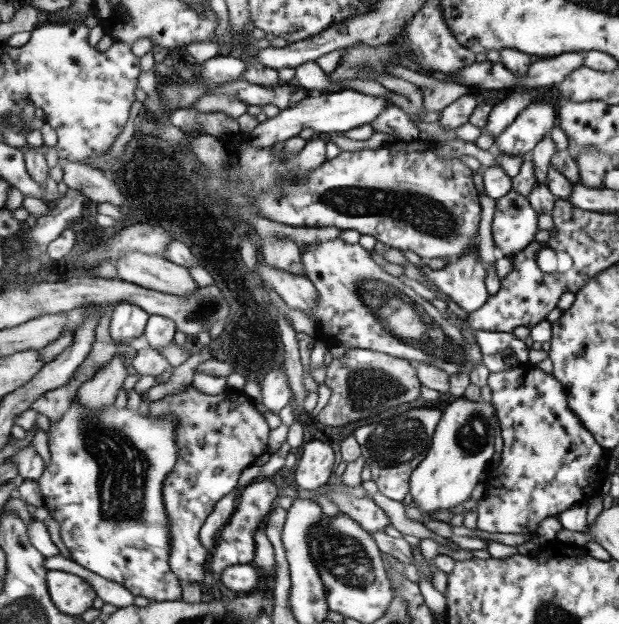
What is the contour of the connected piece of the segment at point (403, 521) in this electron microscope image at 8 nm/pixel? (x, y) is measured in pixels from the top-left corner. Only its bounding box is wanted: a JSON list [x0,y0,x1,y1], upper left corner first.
[371,490,461,550]

